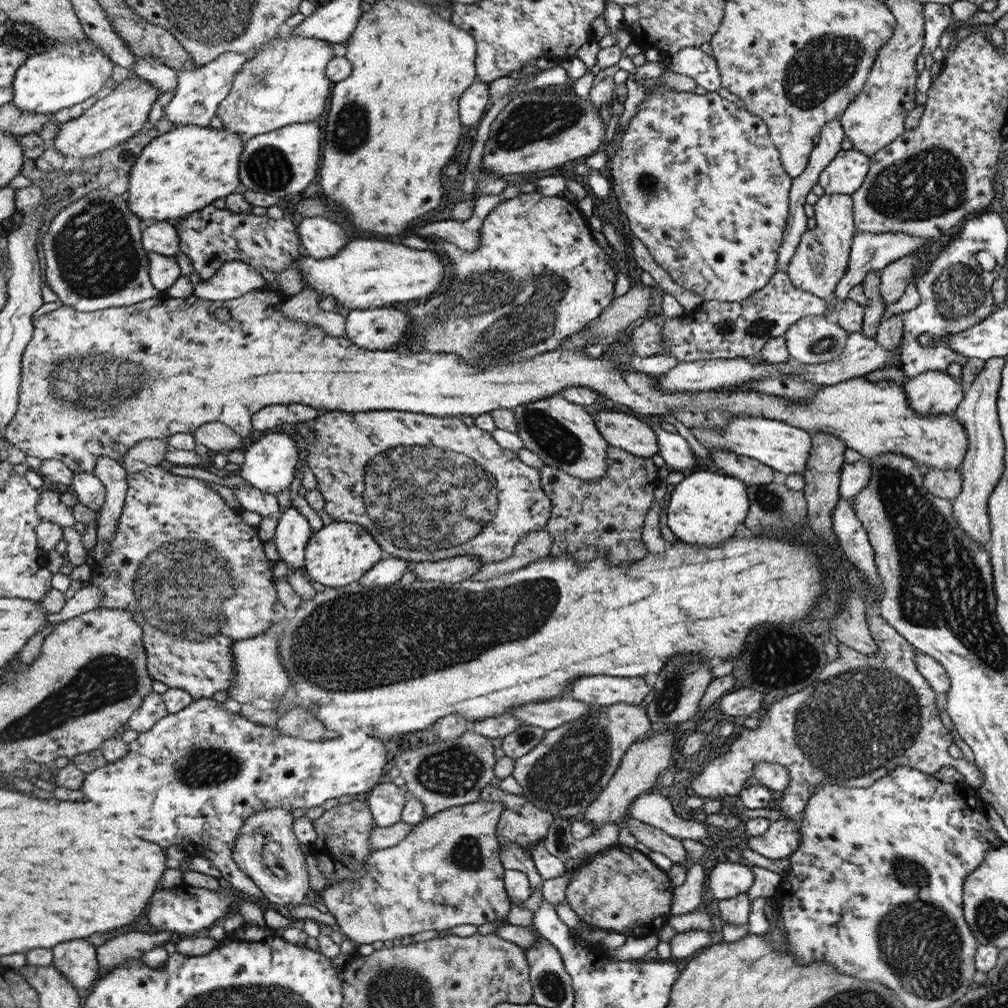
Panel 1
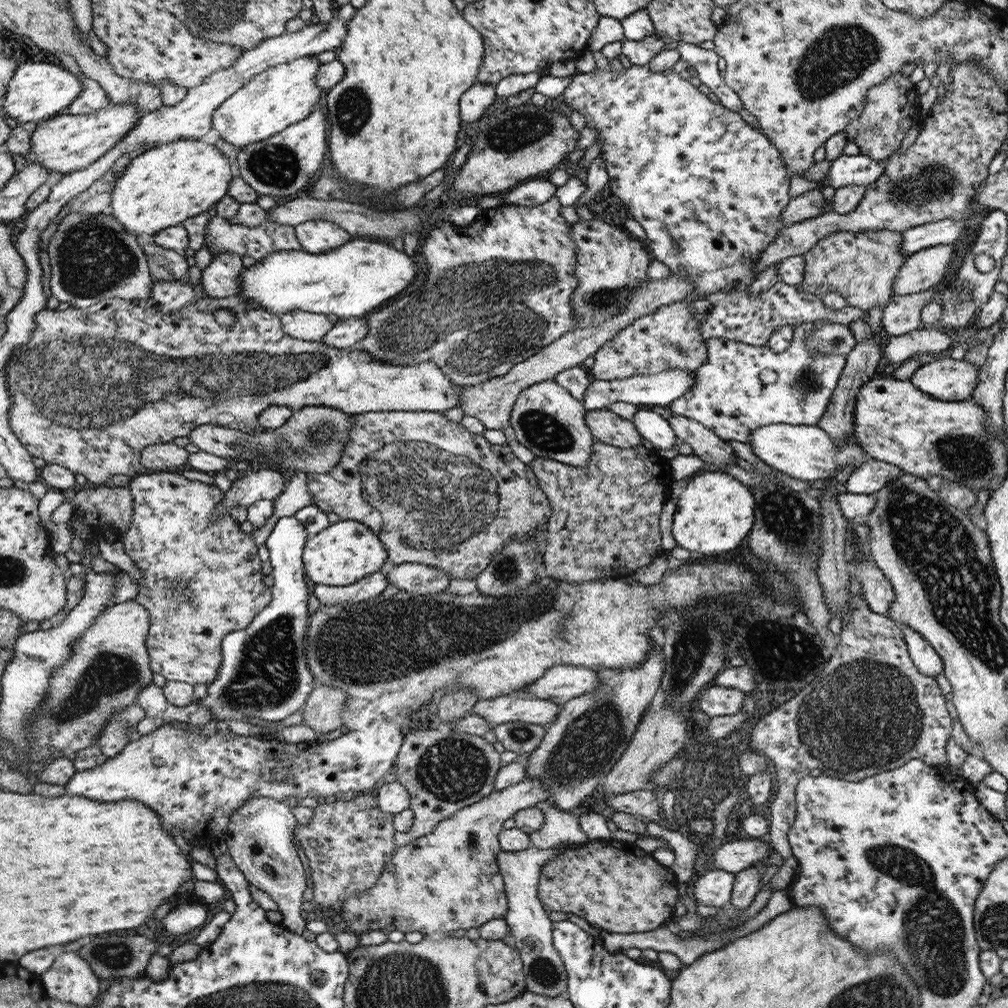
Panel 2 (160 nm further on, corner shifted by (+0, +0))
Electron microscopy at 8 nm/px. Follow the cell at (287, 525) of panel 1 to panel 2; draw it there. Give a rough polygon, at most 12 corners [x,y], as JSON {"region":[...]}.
{"region":[[280,517],[266,540],[273,600],[226,635],[195,699],[211,718],[278,722],[315,676],[303,550]]}

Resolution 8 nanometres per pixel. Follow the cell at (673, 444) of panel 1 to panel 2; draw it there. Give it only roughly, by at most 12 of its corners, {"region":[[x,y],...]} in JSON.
{"region":[[638,406],[632,421],[656,450],[678,440],[662,410]]}

